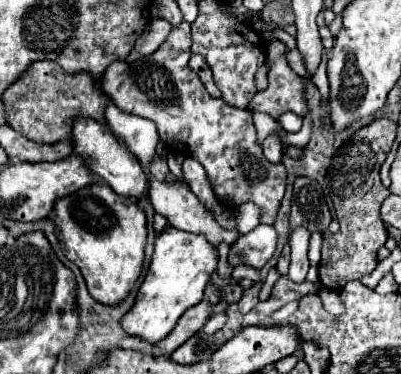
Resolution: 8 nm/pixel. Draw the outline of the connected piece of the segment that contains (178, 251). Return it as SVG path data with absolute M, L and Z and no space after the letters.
M166 227L156 237L152 263L138 291L136 303L122 319L124 331L142 337L150 343L158 343L160 339L164 339L174 329L182 313L202 299L204 289L216 269L218 269L218 251L206 239L206 235L196 235L190 239L186 231Z

